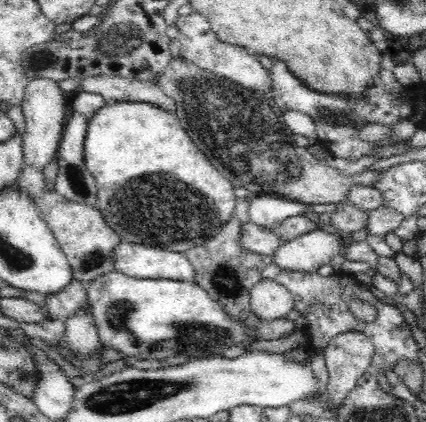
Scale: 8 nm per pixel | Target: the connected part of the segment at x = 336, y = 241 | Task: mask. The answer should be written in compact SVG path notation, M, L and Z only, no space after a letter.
M319 227L312 232L282 243L273 254L273 263L282 271L311 274L336 256L344 255L346 238L329 228Z

